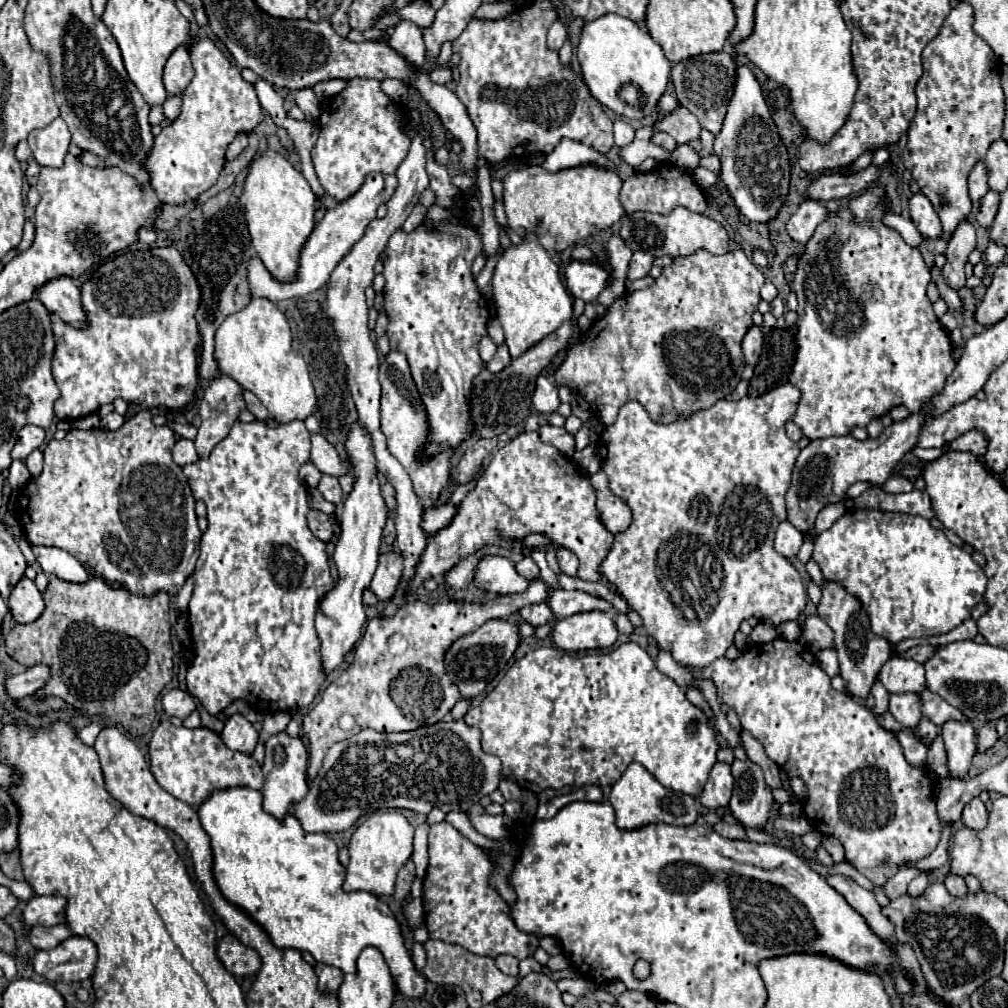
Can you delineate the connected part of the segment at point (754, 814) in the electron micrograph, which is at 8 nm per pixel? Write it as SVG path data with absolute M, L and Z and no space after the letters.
M735 760L733 776L735 776L735 786L733 786L733 796L729 800L729 810L733 818L743 828L763 830L769 820L773 804L771 788L765 784L763 770L751 760Z

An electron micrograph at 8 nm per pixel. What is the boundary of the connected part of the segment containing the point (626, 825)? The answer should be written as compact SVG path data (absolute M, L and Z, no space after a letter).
M633 762L627 766L625 774L613 784L611 794L609 794L609 802L615 808L615 824L623 830L633 830L633 828L641 828L645 824L651 822L665 822L665 824L675 824L675 826L689 826L695 824L697 820L697 808L695 808L695 798L687 796L683 792L675 792L669 790L665 786L661 786L641 764Z

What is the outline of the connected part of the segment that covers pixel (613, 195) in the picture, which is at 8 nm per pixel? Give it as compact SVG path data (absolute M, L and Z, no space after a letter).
M595 164L559 172L549 172L541 166L511 170L503 178L503 206L507 224L519 236L533 232L547 252L561 252L579 244L587 236L609 228L623 216L623 206L619 202L621 184L623 180L615 170L603 170Z

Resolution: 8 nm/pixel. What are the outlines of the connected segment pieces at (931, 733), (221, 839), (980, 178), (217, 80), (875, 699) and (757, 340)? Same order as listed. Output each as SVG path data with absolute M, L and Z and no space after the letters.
M921 718L921 722L919 722L919 726L915 728L915 732L917 732L917 736L923 738L923 744L929 746L929 744L933 742L933 738L939 734L939 728L937 728L933 722L929 722L927 718Z
M251 788L217 790L211 798L199 806L201 826L211 838L215 854L215 880L221 894L237 908L247 912L259 922L275 946L307 950L317 962L335 966L343 972L355 972L355 962L363 948L377 948L389 964L395 988L407 998L421 998L425 994L427 978L415 968L395 914L385 902L369 892L345 892L343 878L345 868L337 858L337 844L327 834L309 834L301 828L301 822L293 814L285 814L283 820L263 810L263 794Z
M979 160L971 174L969 174L969 196L973 202L979 202L985 194L989 192L989 186L987 186L987 170L983 166L983 160Z
M207 36L189 44L195 76L183 92L179 118L161 130L147 156L145 168L151 174L151 186L163 204L187 204L209 190L225 164L225 150L237 132L251 132L263 118L263 108L255 88L241 78L241 72Z
M879 678L875 680L875 684L871 686L867 698L865 698L865 706L873 712L873 714L881 714L887 710L887 702L889 702L889 692L883 690L883 684L879 682Z
M751 326L743 338L743 354L745 354L745 362L755 366L755 362L759 360L761 354L761 344L763 344L763 334L761 334L761 326Z

